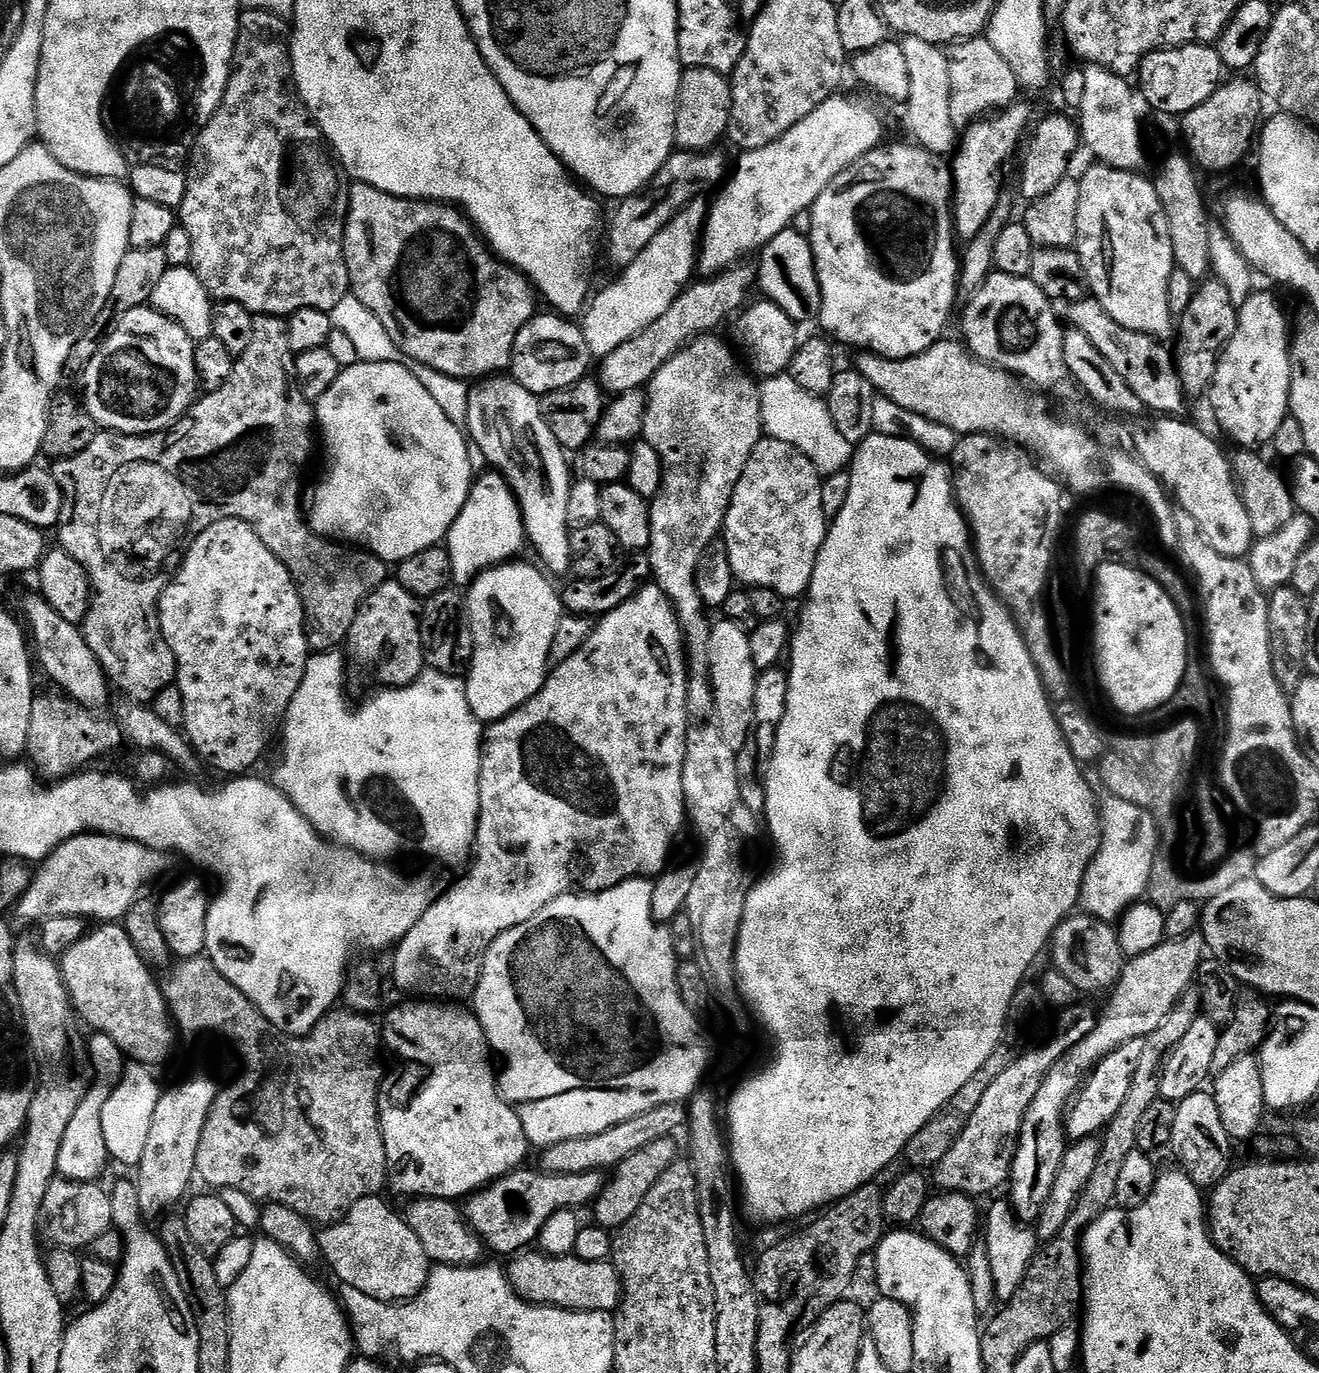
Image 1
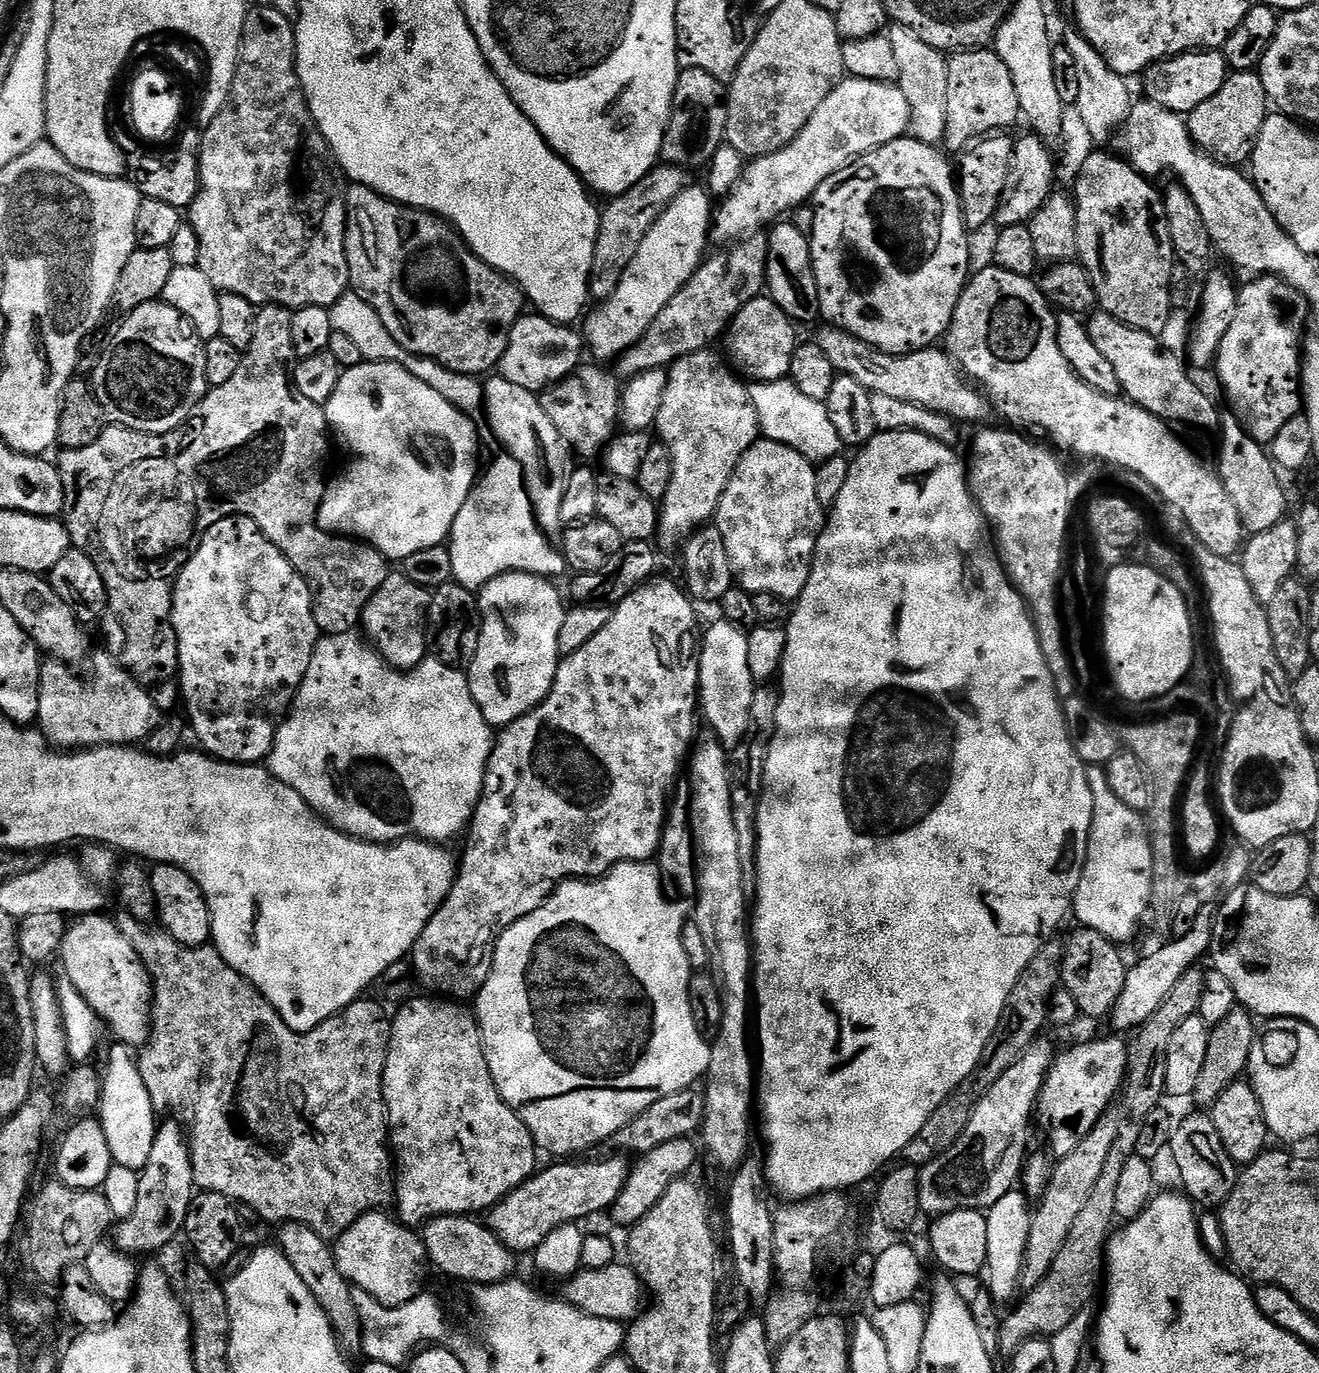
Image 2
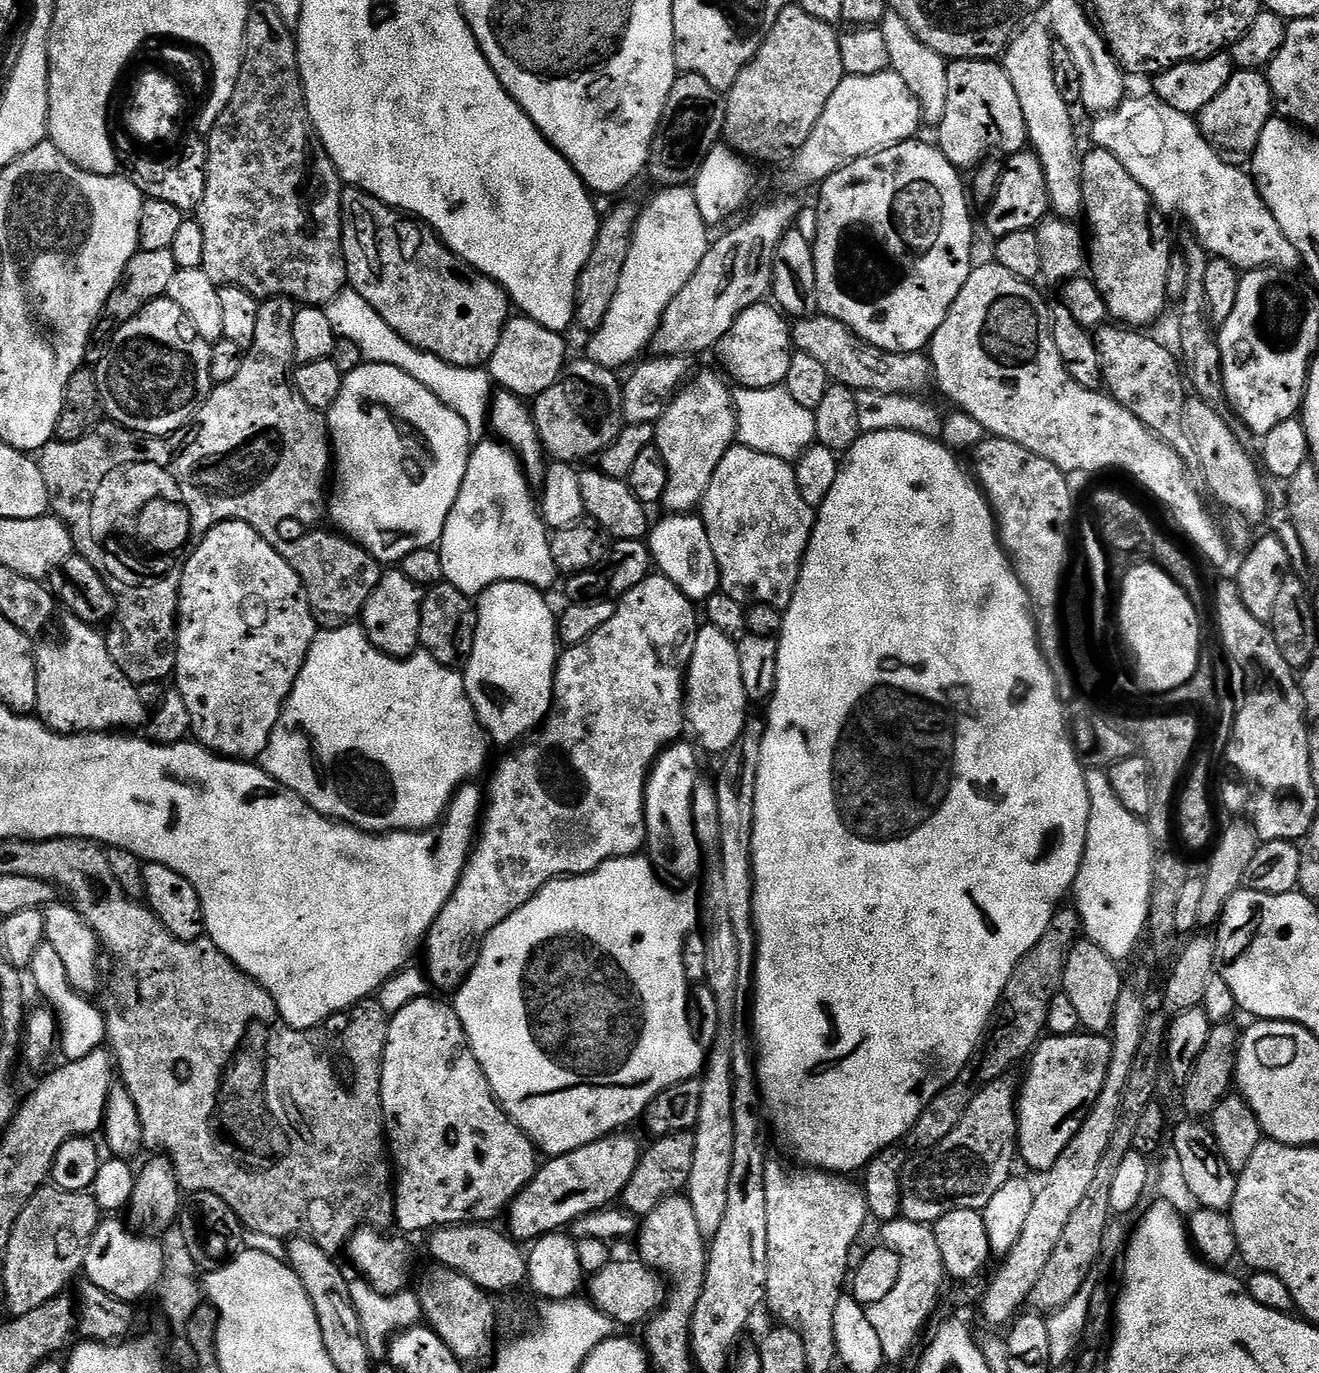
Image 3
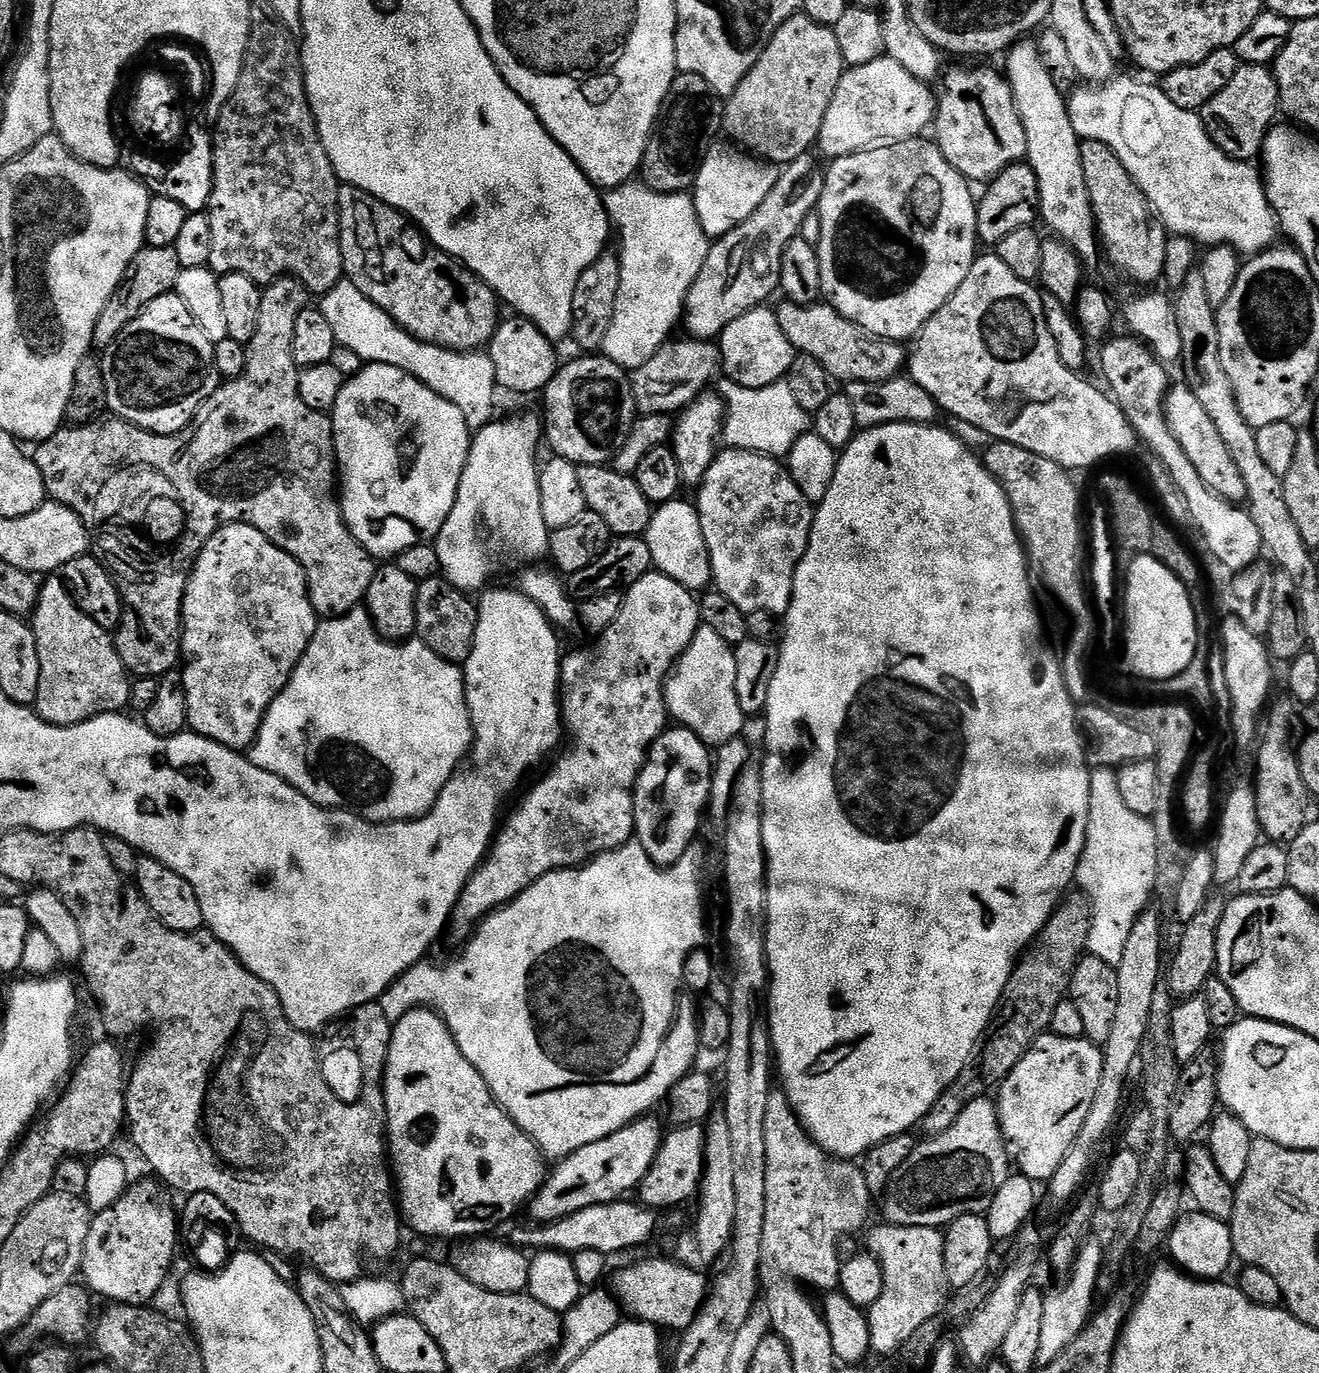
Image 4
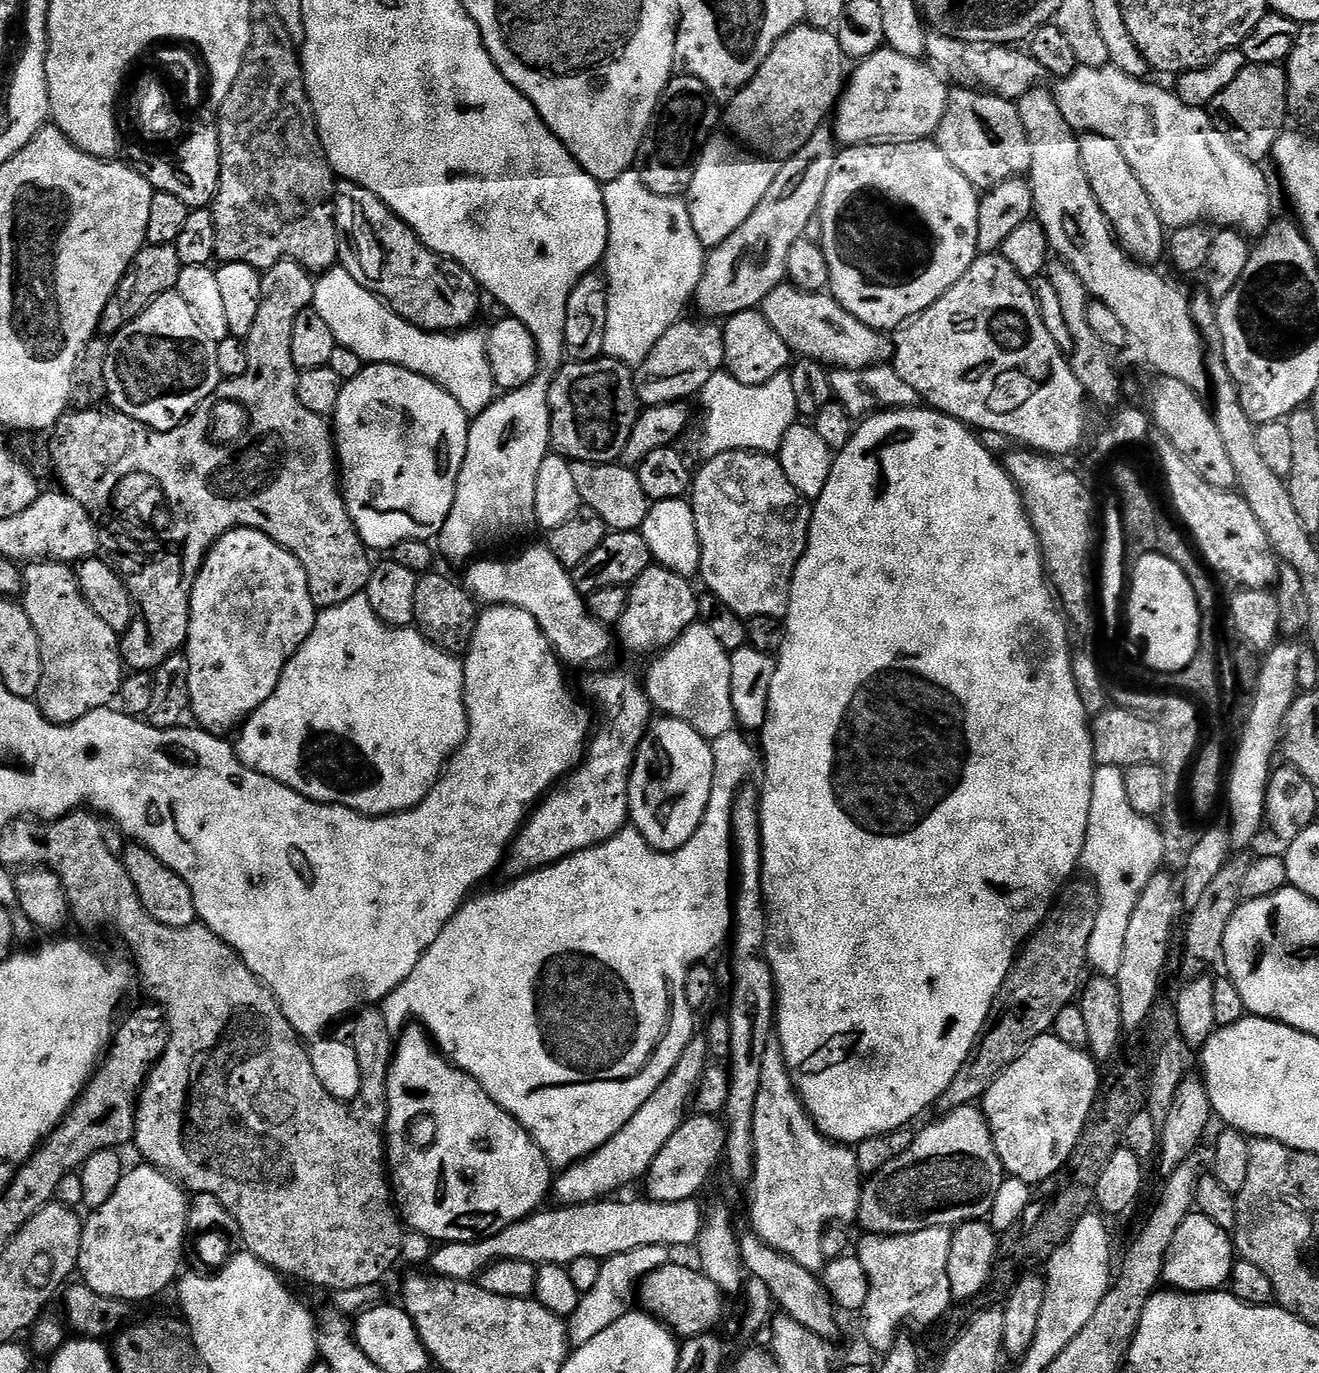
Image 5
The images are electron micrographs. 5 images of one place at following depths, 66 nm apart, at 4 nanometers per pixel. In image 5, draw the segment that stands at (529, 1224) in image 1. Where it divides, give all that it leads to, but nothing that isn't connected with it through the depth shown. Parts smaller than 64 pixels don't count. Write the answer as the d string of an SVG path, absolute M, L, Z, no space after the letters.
M693 1035L686 1050L682 1050L682 1058L678 1058L672 1073L662 1082L662 1086L658 1086L655 1094L646 1098L638 1114L634 1114L634 1118L630 1118L630 1122L626 1122L626 1126L622 1126L622 1130L618 1130L618 1134L614 1134L614 1138L607 1140L598 1151L568 1165L555 1177L555 1203L560 1206L588 1204L592 1200L603 1200L619 1193L616 1192L619 1188L635 1180L643 1181L654 1158L658 1158L658 1150L670 1142L674 1130L678 1130L678 1126L682 1126L689 1115L690 1101L699 1089L700 1079L709 1060L706 1036Z

